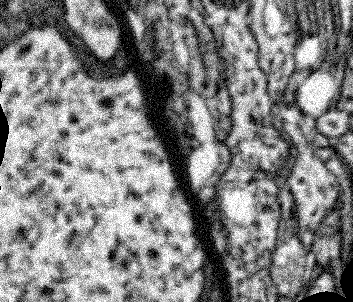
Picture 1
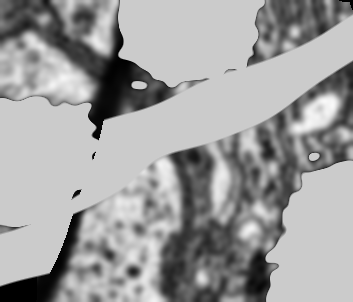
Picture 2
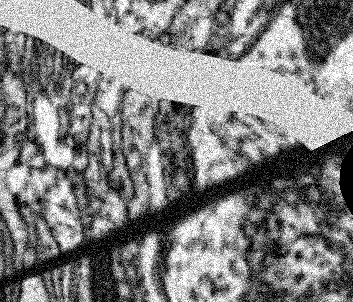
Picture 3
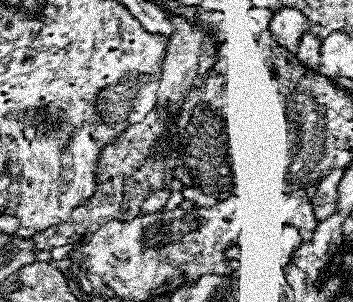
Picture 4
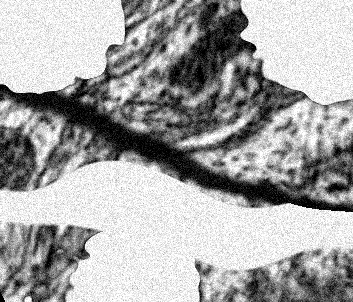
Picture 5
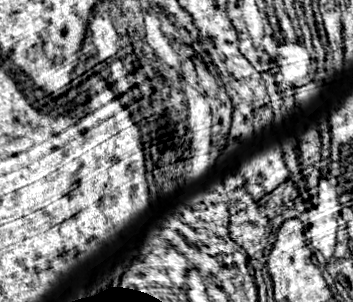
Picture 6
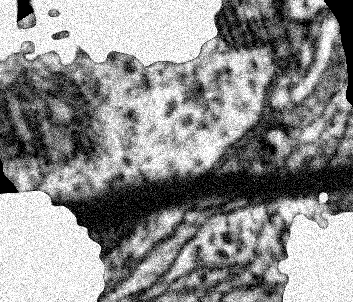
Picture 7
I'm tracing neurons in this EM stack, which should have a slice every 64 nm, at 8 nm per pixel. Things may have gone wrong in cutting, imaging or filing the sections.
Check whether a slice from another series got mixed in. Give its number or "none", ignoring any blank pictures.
4

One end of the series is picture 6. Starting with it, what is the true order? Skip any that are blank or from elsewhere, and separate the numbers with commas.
6, 1, 2, 7, 3, 5

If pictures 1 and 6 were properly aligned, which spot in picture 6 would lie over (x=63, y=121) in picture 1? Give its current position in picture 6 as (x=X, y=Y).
(x=30, y=160)

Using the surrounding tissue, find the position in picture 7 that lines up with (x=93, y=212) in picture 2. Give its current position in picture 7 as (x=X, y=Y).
(x=125, y=124)

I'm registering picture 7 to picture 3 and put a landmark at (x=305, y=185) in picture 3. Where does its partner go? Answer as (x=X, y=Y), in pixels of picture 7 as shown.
(x=90, y=71)

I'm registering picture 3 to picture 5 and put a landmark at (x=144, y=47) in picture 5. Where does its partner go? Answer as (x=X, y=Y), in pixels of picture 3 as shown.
(x=79, y=227)

